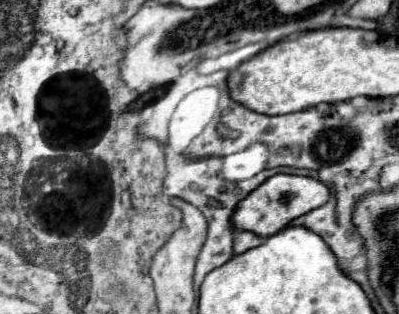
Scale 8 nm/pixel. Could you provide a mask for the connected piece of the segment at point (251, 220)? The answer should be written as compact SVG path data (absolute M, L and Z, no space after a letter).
M279 173L269 177L263 185L259 185L259 189L251 191L243 201L239 201L231 215L231 227L237 231L251 231L259 237L271 237L279 233L283 227L287 227L293 219L321 207L327 199L329 189L317 179Z

